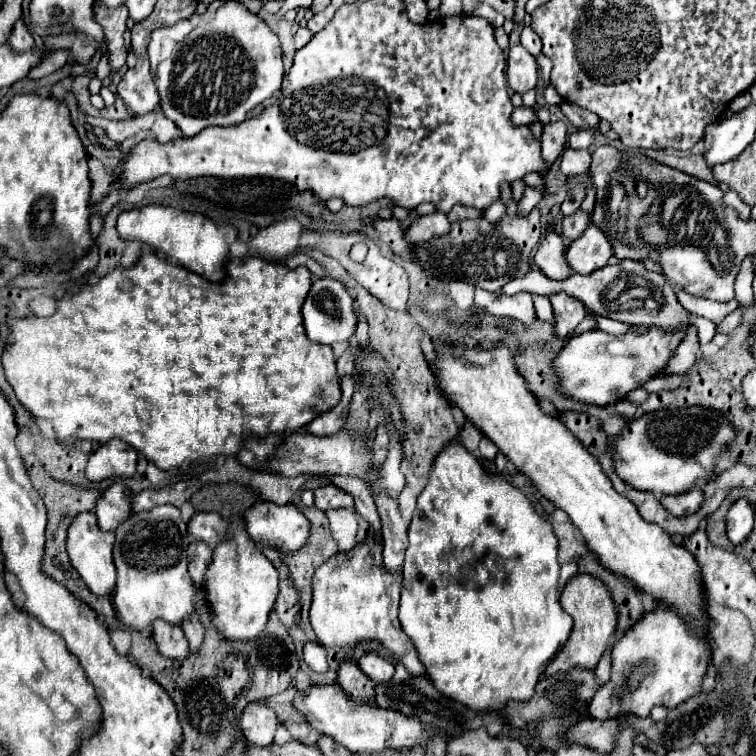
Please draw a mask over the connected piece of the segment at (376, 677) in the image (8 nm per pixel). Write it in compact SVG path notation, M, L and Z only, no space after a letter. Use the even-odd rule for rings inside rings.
M368 652L358 662L360 670L374 680L374 684L384 684L394 676L394 664L380 658L376 652Z

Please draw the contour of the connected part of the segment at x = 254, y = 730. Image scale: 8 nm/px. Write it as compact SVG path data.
M262 702L246 704L240 716L240 728L250 746L270 746L274 740L274 732L278 726L278 718L272 708Z

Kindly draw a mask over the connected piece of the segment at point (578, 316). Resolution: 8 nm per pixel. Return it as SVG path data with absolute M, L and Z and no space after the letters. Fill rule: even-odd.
M558 292L552 294L552 308L554 308L554 334L558 338L572 336L574 328L586 318L586 308L580 300Z

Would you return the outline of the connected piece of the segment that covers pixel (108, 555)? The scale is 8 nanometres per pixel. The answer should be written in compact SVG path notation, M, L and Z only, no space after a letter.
M80 512L70 528L68 528L68 538L66 538L66 550L70 556L72 566L84 580L84 584L94 592L96 596L108 596L112 594L112 588L116 584L116 570L112 562L112 546L114 546L114 534L112 532L102 532L96 524L94 512Z

